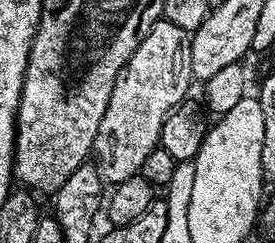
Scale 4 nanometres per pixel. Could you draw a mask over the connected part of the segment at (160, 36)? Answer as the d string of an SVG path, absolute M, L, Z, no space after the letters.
M164 17L157 19L118 76L94 138L92 159L107 184L128 181L141 172L144 157L159 146L160 129L164 129L168 113L191 94L190 83L194 82L190 35Z

